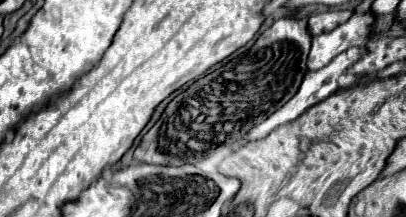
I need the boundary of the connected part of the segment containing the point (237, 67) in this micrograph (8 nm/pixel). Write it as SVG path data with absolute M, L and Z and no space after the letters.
M280 18L266 28L254 46L244 54L234 54L210 68L202 78L172 98L162 118L148 130L134 160L160 166L196 164L216 148L230 148L244 138L266 114L274 114L298 90L306 74L306 58L310 50L310 32L306 22L298 18Z

